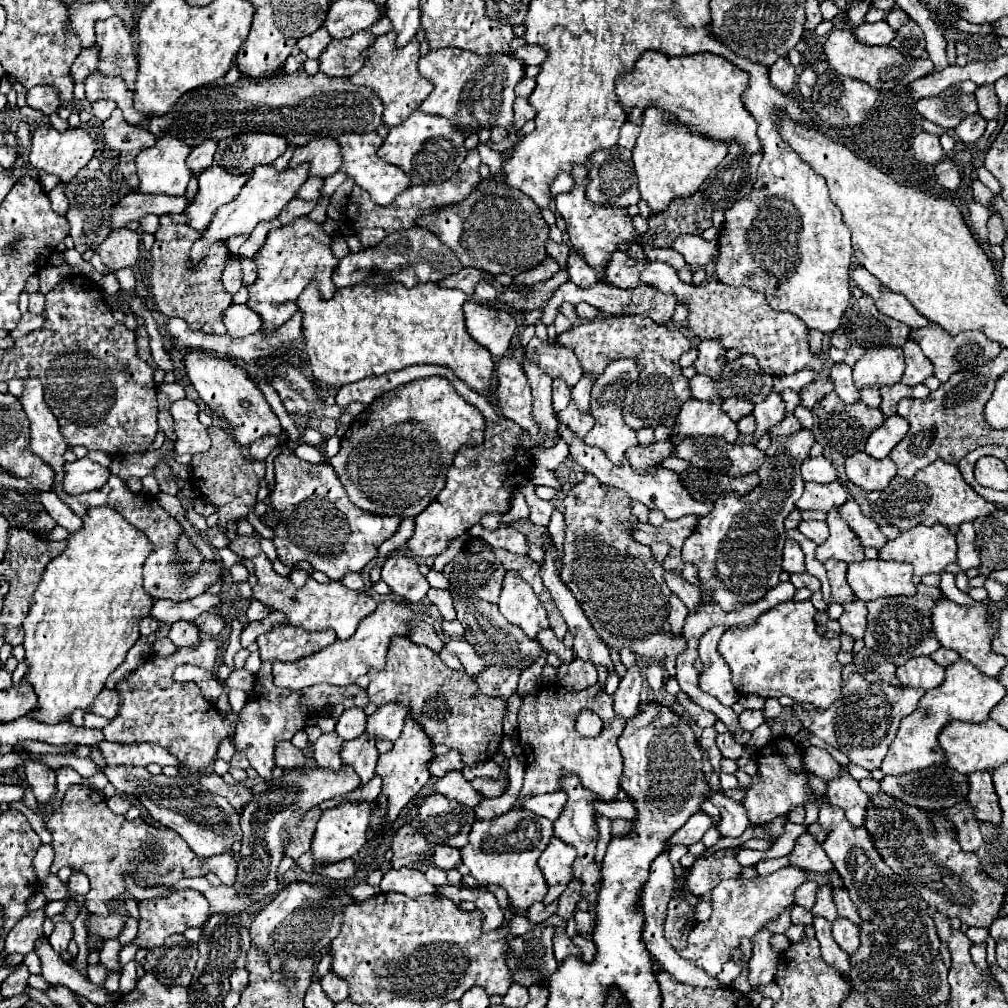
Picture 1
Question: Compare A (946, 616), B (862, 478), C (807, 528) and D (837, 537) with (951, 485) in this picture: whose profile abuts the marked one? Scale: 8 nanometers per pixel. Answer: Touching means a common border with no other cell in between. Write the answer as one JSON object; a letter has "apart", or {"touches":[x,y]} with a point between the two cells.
{"A":"apart","B":{"touches":[888,483]},"C":"apart","D":"apart"}

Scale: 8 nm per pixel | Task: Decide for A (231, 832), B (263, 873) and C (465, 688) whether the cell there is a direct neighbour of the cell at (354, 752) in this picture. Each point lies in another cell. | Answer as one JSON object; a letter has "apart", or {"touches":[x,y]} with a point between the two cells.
{"A":"apart","B":{"touches":[354,772]},"C":"apart"}

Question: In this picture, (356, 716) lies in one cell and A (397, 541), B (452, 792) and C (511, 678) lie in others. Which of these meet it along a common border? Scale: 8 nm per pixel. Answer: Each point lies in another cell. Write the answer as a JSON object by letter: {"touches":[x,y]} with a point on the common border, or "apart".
{"A":"apart","B":"apart","C":"apart"}

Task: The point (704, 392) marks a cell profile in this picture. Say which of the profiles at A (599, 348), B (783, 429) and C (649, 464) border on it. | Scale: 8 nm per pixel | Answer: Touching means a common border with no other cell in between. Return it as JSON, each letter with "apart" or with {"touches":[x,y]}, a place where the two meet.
{"A":{"touches":[690,388]},"B":"apart","C":"apart"}

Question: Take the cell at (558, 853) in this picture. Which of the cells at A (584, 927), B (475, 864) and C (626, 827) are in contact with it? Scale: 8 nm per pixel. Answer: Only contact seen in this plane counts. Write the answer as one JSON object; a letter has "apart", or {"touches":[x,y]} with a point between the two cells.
{"A":"apart","B":{"touches":[541,870]},"C":"apart"}

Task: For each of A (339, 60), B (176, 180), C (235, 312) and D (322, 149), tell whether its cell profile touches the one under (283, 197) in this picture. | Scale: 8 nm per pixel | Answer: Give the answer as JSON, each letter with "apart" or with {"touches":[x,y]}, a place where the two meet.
{"A":"apart","B":"apart","C":"apart","D":{"touches":[299,167]}}

